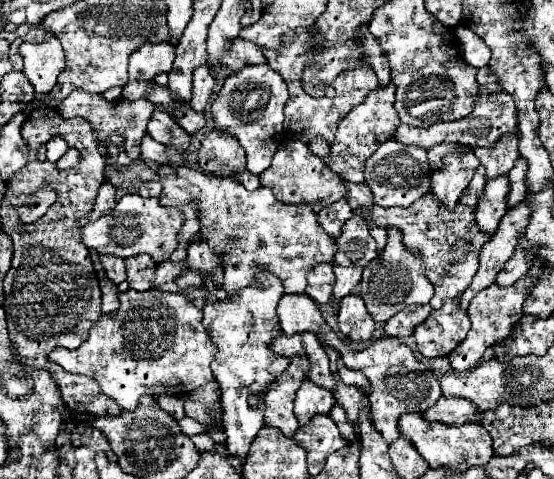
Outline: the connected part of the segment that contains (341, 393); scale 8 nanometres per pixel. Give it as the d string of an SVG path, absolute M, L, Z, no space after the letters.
M337 382L335 398L337 398L337 404L345 408L349 420L355 424L355 430L359 432L357 414L359 414L359 410L361 410L361 406L367 406L367 400L365 400L365 396L361 394L361 390L359 390L357 386L347 386L347 384L343 384L343 382Z

